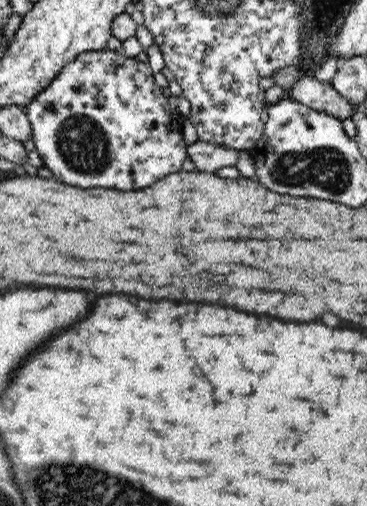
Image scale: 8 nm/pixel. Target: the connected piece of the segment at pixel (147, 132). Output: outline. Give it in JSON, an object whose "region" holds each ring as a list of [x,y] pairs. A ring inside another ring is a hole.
{"region":[[[102,48],[99,51],[87,51],[79,54],[77,58],[70,61],[61,72],[58,78],[47,87],[37,98],[34,98],[25,109],[27,117],[33,128],[32,140],[37,153],[43,160],[43,165],[48,167],[57,177],[61,177],[65,183],[75,185],[75,187],[109,187],[109,189],[119,189],[119,191],[131,191],[131,189],[143,189],[149,187],[155,181],[159,181],[166,175],[181,170],[181,163],[188,155],[187,145],[185,145],[182,134],[182,122],[187,117],[170,109],[169,98],[163,94],[163,88],[155,84],[153,70],[148,63],[143,63],[137,58],[125,56],[123,52]]]}

